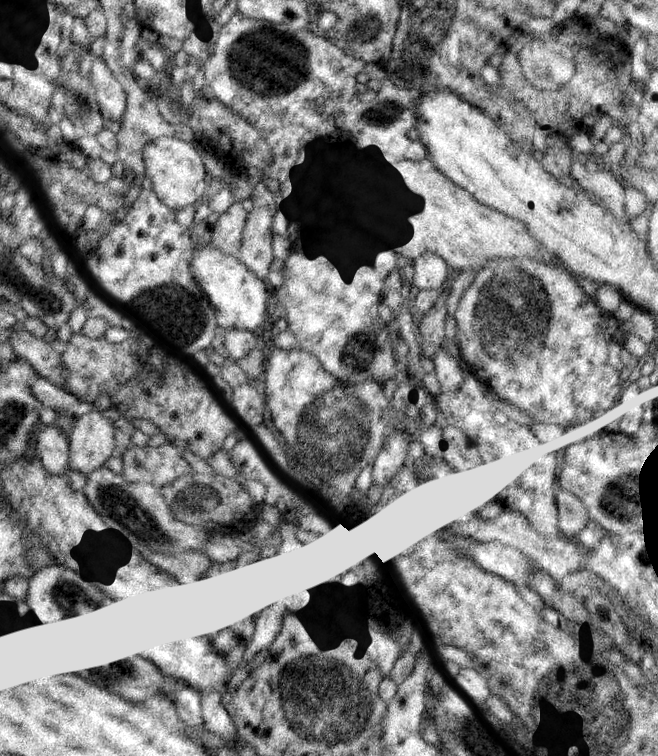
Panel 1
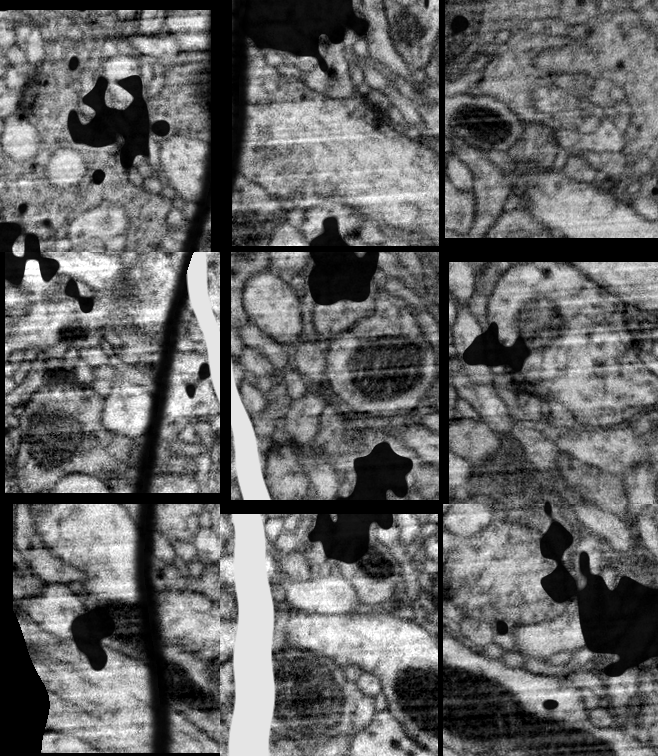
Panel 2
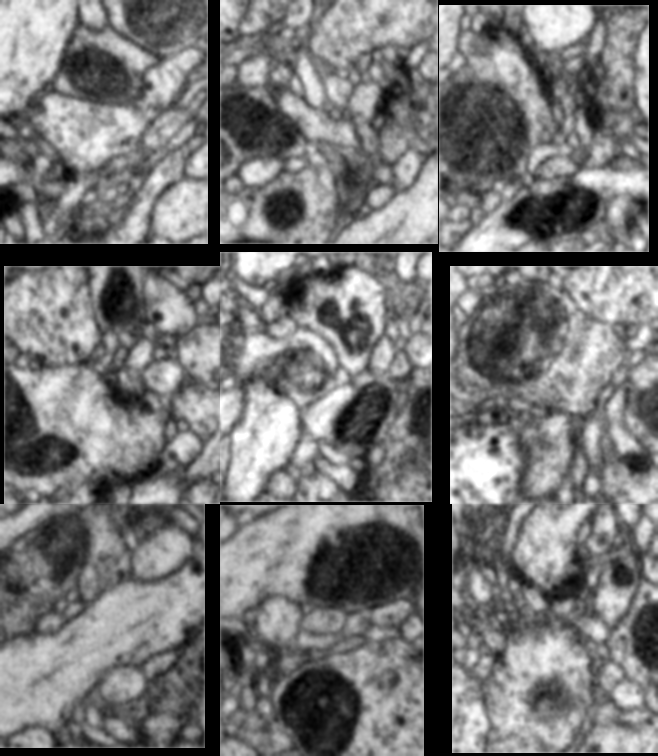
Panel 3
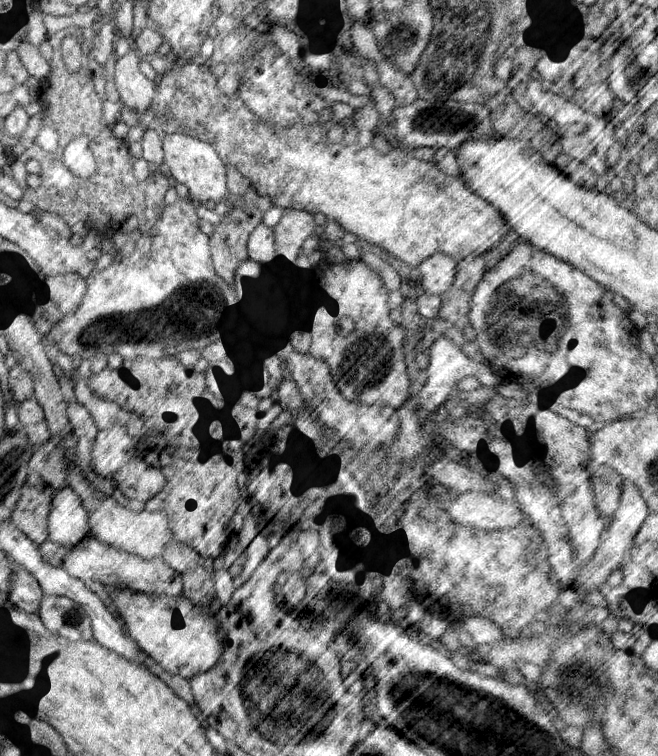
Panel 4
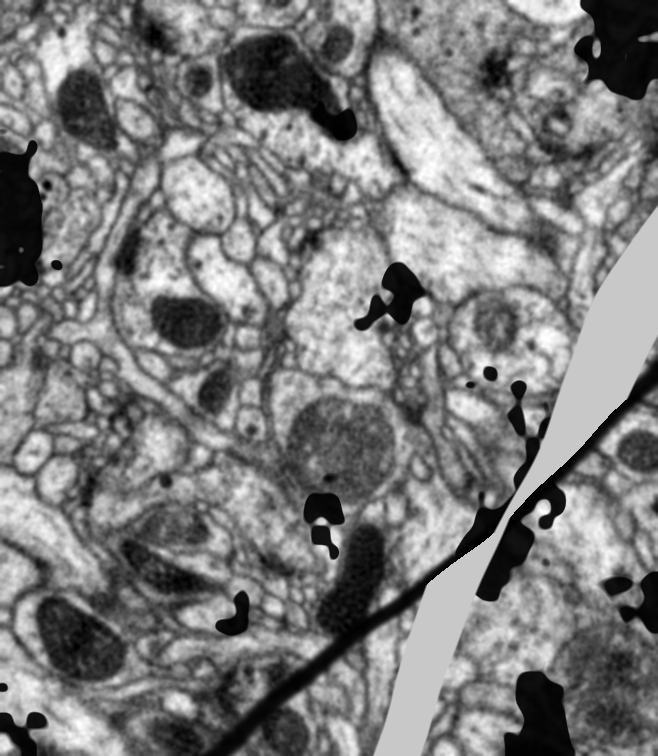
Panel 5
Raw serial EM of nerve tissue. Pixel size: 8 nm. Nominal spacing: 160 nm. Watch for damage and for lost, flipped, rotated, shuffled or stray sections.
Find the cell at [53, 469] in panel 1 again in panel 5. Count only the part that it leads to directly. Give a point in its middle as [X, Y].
[37, 449]

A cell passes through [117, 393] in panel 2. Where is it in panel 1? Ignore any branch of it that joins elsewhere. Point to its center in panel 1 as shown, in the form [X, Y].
[91, 442]

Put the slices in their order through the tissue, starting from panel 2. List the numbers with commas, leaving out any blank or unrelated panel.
2, 4, 1, 5, 3

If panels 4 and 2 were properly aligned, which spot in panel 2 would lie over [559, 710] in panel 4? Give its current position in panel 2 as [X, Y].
[582, 698]

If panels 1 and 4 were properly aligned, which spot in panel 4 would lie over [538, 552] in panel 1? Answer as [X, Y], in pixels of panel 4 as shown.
[566, 527]

